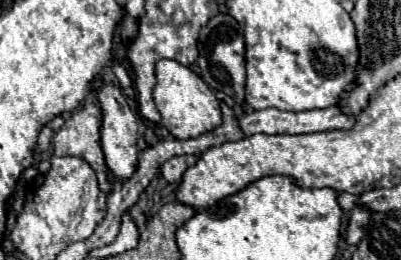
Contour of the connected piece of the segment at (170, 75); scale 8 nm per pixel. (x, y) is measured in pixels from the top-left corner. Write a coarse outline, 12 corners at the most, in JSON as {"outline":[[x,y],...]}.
{"outline":[[175,60],[157,62],[161,124],[189,140],[221,124],[211,88]]}

